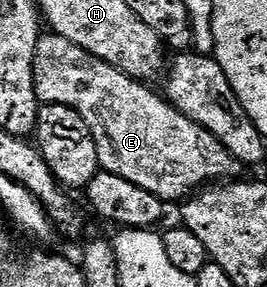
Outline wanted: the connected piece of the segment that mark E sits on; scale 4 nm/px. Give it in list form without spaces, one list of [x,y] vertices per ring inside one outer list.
[[[47,32],[39,39],[35,57],[39,101],[73,108],[89,124],[102,169],[153,192],[165,204],[182,203],[220,180],[234,179],[237,163],[225,144],[147,86],[57,33]]]

